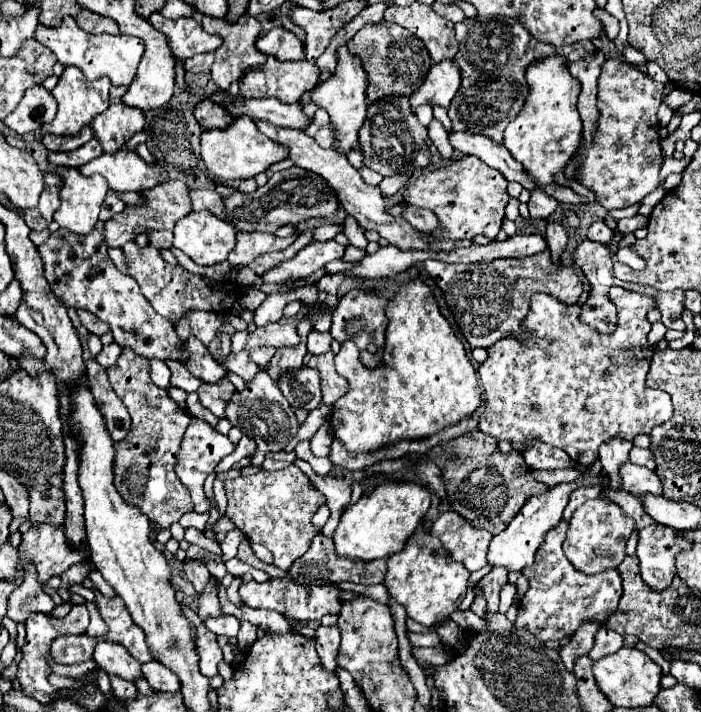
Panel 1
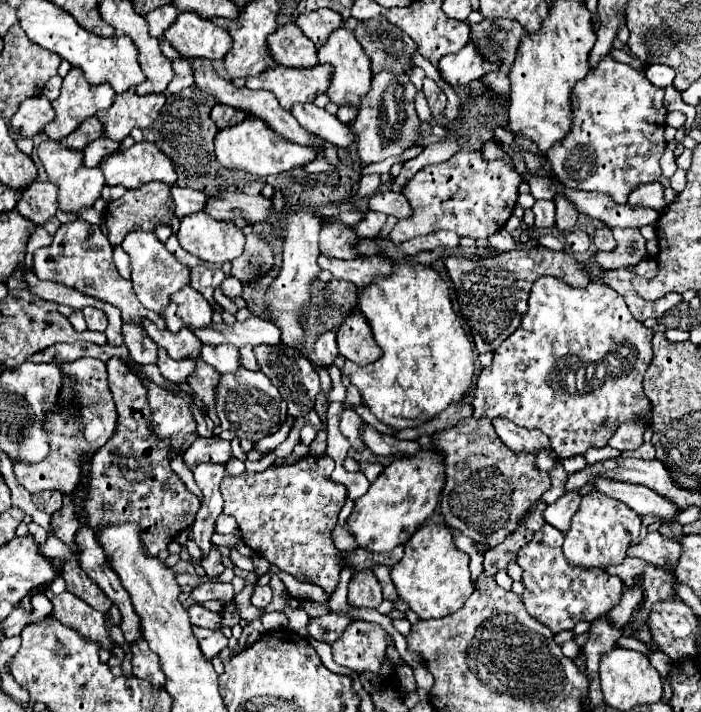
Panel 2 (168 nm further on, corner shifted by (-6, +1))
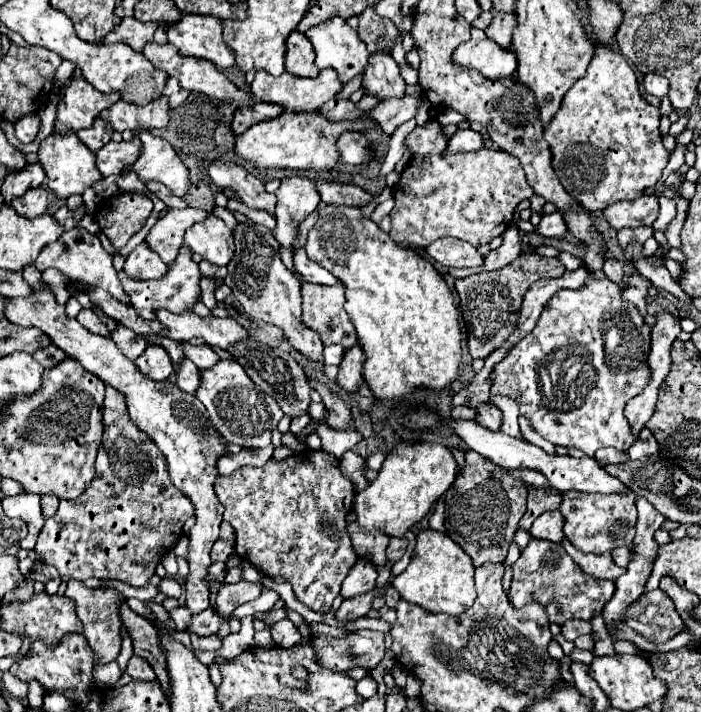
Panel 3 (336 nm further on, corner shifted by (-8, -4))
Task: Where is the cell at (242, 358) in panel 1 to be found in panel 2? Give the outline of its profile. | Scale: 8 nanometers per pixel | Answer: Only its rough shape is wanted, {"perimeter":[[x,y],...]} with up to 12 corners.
{"perimeter":[[203,343],[199,357],[219,373],[239,369],[239,349]]}

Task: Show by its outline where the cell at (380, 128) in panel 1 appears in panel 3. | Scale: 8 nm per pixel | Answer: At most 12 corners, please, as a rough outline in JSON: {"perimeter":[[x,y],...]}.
{"perimeter":[[391,54],[369,56],[363,90],[379,100],[405,96]]}

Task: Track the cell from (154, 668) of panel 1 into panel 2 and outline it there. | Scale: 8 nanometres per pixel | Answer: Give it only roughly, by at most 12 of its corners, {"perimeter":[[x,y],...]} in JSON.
{"perimeter":[[139,641],[131,647],[133,675],[161,687],[157,655]]}

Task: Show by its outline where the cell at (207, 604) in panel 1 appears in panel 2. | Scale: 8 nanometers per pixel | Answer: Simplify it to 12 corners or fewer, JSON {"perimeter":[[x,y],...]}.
{"perimeter":[[213,547],[201,561],[207,577],[225,571],[221,553]]}

